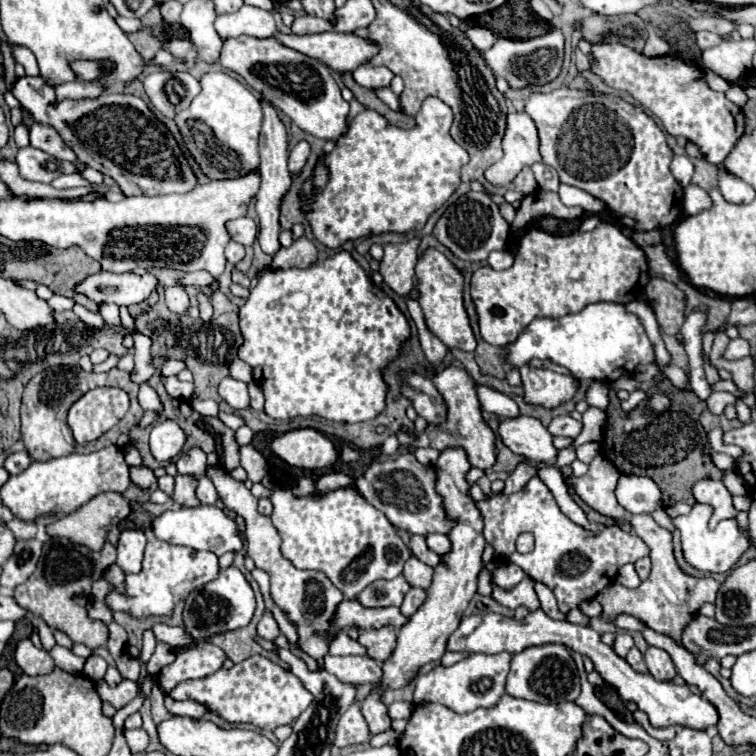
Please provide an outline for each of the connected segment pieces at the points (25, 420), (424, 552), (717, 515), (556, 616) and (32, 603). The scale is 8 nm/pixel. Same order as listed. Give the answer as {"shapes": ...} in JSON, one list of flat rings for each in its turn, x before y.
{"shapes":[[[80,366,48,368,48,370,36,374,28,382,28,386,24,390,24,396,22,396,22,442,24,442,24,446,26,446,26,450,28,450,32,460,46,462,46,460,68,456,68,454,74,454,76,450,78,452,82,450,82,448,76,448,76,442,70,436,72,432,66,426,66,414,68,414,70,404,74,404,80,396,84,396,90,388,96,388,96,386,116,386,116,388,122,388,130,396,130,408,128,408,126,416,118,422,118,426,114,430,110,430,106,436,102,436,100,440,96,440,90,446,86,446,86,450,98,450,102,446,114,444,118,434,128,432,134,424,140,422,144,410,142,410,142,406,138,404,138,398,136,398,138,384,134,384,130,380,128,372,112,368,106,374,96,374,96,372,84,372]],[[412,536,412,540,410,540,410,550,412,550,412,554,414,554,418,560,422,560,424,564,428,564,428,566,432,566,432,568,436,568,438,564,442,564,442,558,426,546,424,536]],[[698,480,694,484,694,498,696,502,700,504,708,504,714,508,714,514,712,514,712,528,726,520,726,518,736,518,736,508,732,504,732,494,728,492,728,488,720,482,720,480]],[[536,584,536,594,540,600,540,608,552,618,552,620,566,620,566,614,558,610,556,606,556,598,552,596,552,592,548,588,544,588,544,584]],[[50,538,42,548,36,572,14,590,14,598,22,608,38,614,50,628,66,632,72,642,82,642,88,648,96,650,108,642,108,626,100,620,90,618,86,604,92,596,92,584,102,578,114,560,116,548,110,542,106,542,102,550,92,552,90,548,80,546,68,538]]]}

